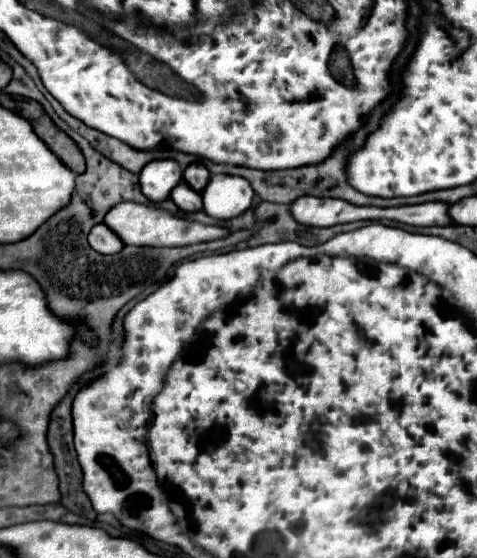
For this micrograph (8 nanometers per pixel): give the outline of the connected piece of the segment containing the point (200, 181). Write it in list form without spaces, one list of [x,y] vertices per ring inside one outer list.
[[[190,164],[184,170],[184,182],[196,192],[202,192],[206,188],[208,180],[210,180],[210,174],[208,174],[206,166],[202,166],[202,164]]]

